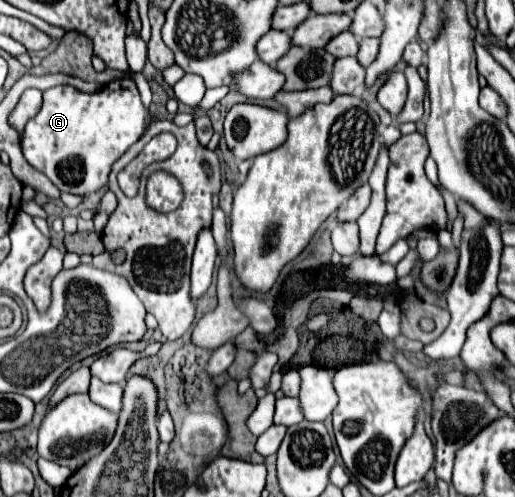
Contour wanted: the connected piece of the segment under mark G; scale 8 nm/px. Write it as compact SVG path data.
M123 76L123 78L117 78L109 84L105 84L105 88L95 94L79 92L73 86L55 86L55 88L49 88L43 92L41 110L37 112L35 118L31 118L25 124L21 148L23 148L25 160L35 170L43 172L61 192L87 196L107 184L107 176L111 172L113 162L117 158L121 158L125 154L125 150L143 136L147 124L151 124L153 120L155 118L141 104L137 84L129 76Z

